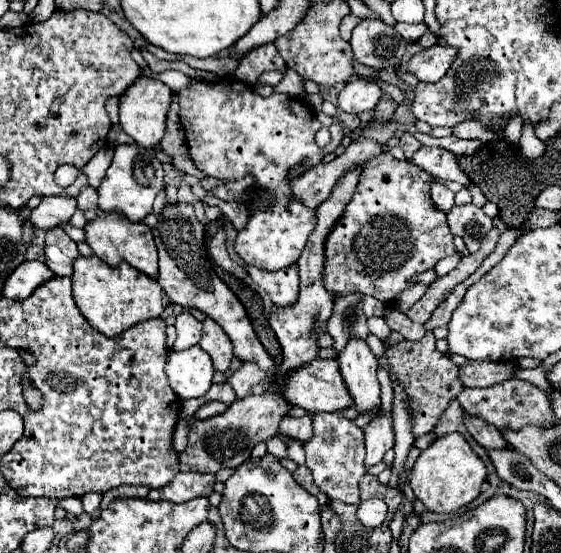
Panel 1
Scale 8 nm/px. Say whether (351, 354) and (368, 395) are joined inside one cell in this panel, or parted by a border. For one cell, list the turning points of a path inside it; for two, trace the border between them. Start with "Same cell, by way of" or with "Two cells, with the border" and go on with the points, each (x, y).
Same cell, by way of (364, 375)

